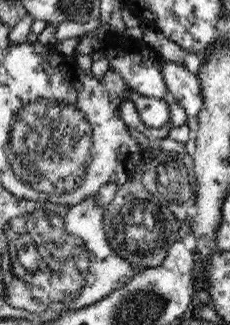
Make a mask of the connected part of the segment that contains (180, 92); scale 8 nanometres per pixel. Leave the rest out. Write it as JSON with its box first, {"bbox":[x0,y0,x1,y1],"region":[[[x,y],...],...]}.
{"bbox":[162,60,202,117],"region":[[[165,60],[162,73],[169,92],[186,110],[189,117],[195,117],[202,107],[202,94],[198,76],[183,65]]]}

